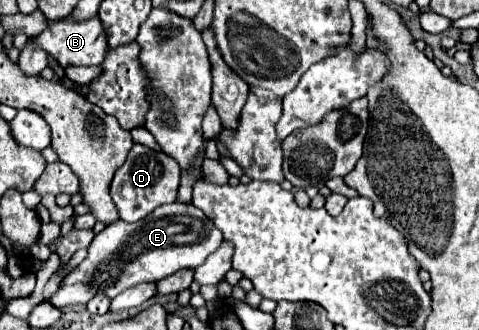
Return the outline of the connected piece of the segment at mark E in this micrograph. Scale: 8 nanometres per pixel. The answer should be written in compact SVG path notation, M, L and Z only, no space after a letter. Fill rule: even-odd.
M175 201L171 205L163 205L137 223L125 223L119 219L95 235L89 245L87 259L63 279L51 303L55 307L77 303L85 305L99 289L113 299L131 285L157 283L179 269L197 269L221 243L223 235L219 229L191 203ZM99 275L103 277L101 283L97 283Z

